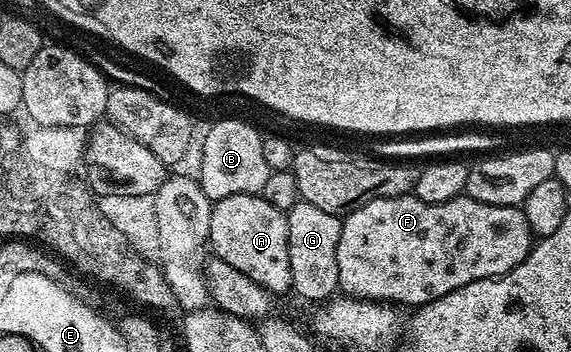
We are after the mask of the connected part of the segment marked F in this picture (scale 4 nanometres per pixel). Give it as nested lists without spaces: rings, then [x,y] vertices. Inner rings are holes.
[[[413,193],[377,198],[357,206],[342,218],[340,244],[336,244],[338,284],[341,293],[352,298],[417,308],[440,296],[448,296],[448,292],[456,288],[464,288],[464,284],[499,278],[530,255],[535,241],[526,213],[517,206],[493,206],[469,196],[459,196],[440,204],[428,204],[415,198]]]

